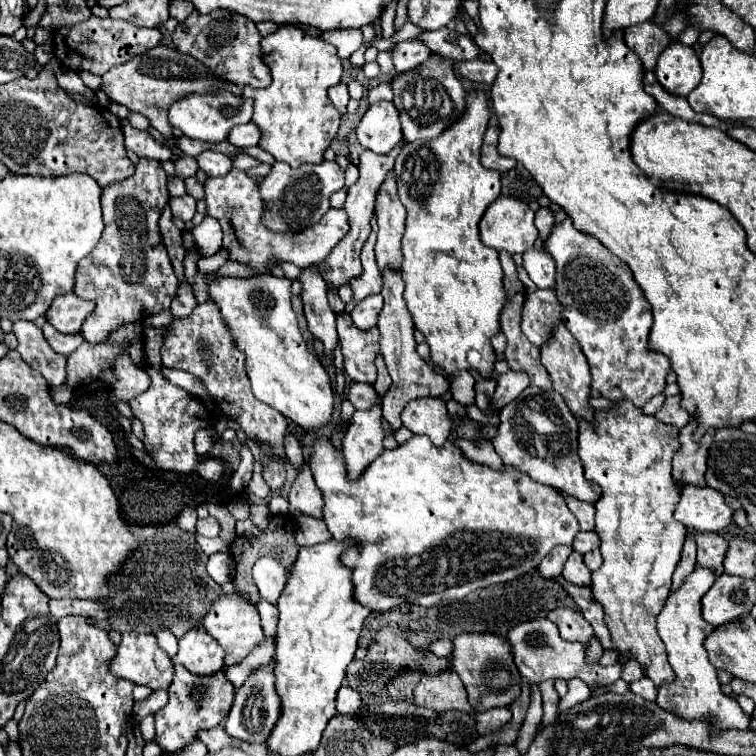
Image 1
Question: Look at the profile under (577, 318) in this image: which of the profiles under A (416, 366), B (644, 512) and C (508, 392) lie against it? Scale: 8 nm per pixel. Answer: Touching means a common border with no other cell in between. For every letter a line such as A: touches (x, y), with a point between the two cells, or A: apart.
A: apart
B: touches (629, 401)
C: apart

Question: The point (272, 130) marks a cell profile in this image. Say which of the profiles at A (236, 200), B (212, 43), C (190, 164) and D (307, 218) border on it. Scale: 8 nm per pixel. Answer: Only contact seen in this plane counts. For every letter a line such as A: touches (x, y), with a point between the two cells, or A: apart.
A: apart
B: touches (265, 65)
C: apart
D: touches (300, 165)

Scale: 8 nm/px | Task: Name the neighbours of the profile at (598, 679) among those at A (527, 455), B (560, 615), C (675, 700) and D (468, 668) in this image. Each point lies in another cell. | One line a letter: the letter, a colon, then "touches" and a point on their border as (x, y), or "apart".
A: apart
B: touches (560, 635)
C: apart
D: touches (513, 658)

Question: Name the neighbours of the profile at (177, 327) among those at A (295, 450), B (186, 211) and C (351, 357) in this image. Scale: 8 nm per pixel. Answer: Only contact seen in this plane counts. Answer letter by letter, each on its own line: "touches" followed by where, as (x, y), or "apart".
A: touches (283, 444)
B: apart
C: apart

